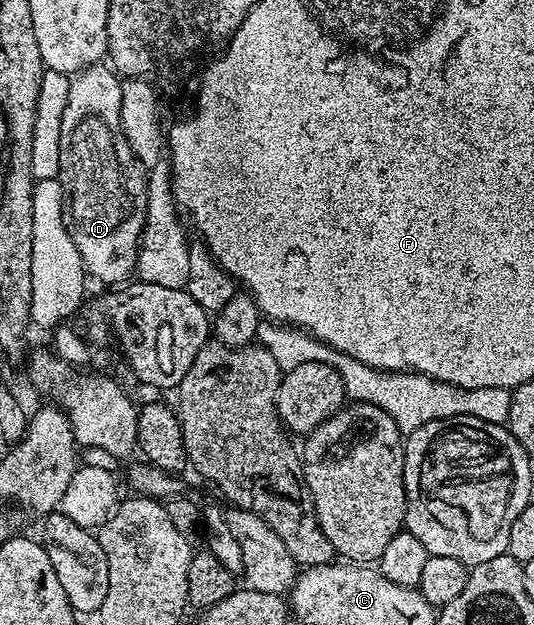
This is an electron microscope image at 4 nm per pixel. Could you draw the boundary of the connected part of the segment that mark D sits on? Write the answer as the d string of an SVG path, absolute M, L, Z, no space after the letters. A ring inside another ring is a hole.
M100 62L84 72L78 73L70 81L67 88L67 101L63 104L63 113L59 116L59 173L57 179L63 185L63 214L67 222L67 232L73 238L73 246L77 246L82 267L91 276L96 276L107 286L119 286L132 279L139 263L139 245L143 239L143 228L147 225L147 182L148 169L135 156L130 143L123 132L121 120L122 79L117 75L114 67Z

